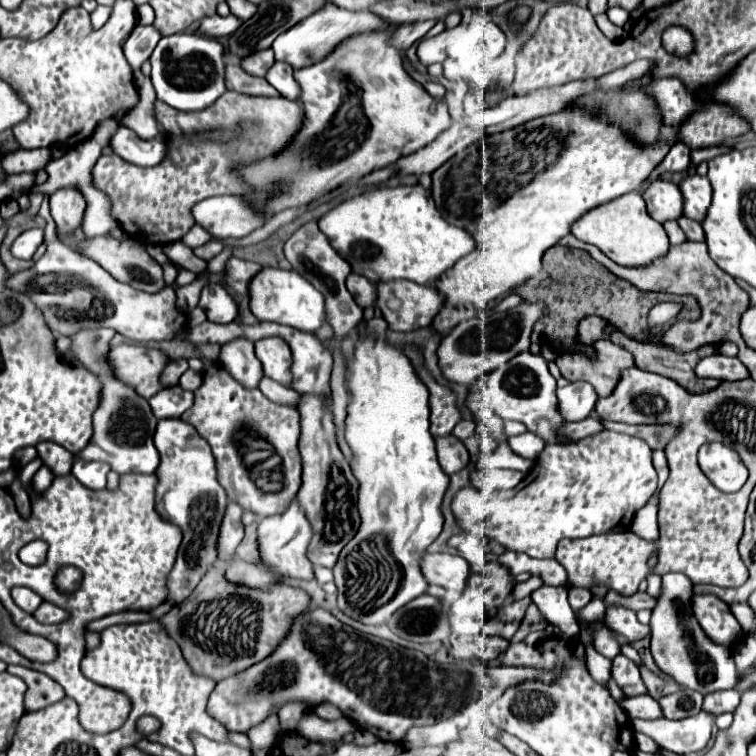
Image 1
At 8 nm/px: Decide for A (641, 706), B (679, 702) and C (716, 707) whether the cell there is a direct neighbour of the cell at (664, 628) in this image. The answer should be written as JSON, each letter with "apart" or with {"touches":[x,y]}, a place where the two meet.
{"A":"apart","B":{"touches":[691,689]},"C":{"touches":[718,690]}}

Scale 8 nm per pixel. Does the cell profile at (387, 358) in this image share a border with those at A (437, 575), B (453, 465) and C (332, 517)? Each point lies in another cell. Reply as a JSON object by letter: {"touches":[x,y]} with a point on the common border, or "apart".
{"A":{"touches":[421,568]},"B":{"touches":[437,459]},"C":{"touches":[357,511]}}

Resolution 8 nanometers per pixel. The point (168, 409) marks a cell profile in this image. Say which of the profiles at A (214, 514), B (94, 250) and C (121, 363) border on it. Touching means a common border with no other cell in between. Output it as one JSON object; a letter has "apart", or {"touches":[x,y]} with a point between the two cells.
{"A":{"touches":[169,418]},"B":"apart","C":{"touches":[156,393]}}

